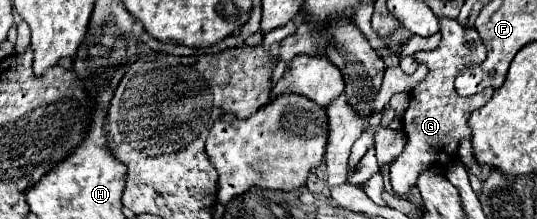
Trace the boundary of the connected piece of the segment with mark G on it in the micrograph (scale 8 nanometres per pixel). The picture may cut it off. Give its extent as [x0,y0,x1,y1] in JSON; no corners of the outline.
[390,18,494,196]

